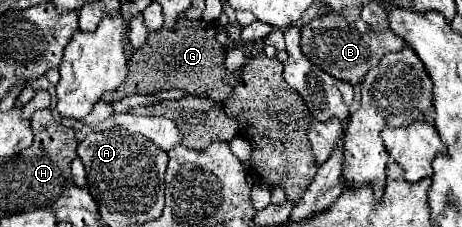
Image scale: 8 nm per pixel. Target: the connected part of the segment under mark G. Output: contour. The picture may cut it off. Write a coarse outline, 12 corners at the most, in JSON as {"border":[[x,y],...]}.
{"border":[[178,18],[132,52],[116,102],[184,86],[223,103],[216,24]]}

